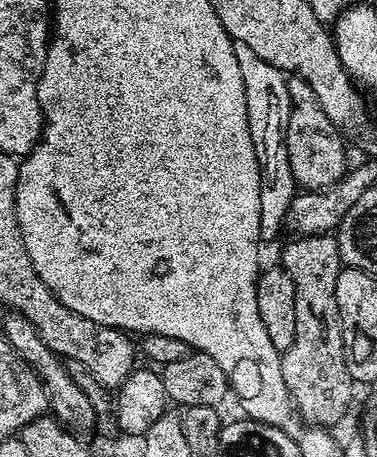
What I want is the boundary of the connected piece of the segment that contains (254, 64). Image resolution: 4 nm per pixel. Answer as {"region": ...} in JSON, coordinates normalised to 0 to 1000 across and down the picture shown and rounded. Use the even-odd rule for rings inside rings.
{"region":[[[645,92],[621,94],[621,118],[631,127],[631,144],[642,151],[642,179],[653,179],[663,302],[674,311],[690,365],[690,512],[711,527],[748,508],[759,460],[769,460],[769,442],[790,418],[785,392],[769,372],[759,319],[764,239],[775,234],[775,217],[764,204],[756,160],[716,144],[716,136],[695,136],[695,127],[684,127],[684,118],[674,118],[674,109],[663,109],[663,101],[650,101]]]}

